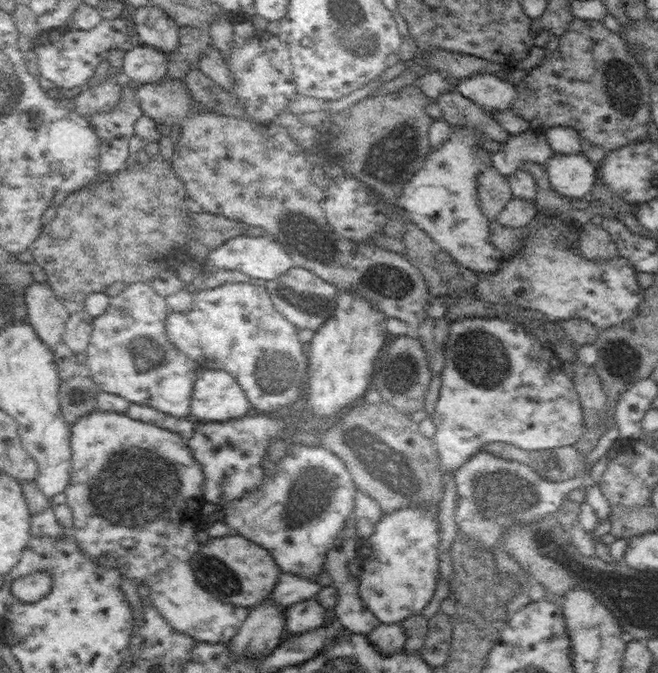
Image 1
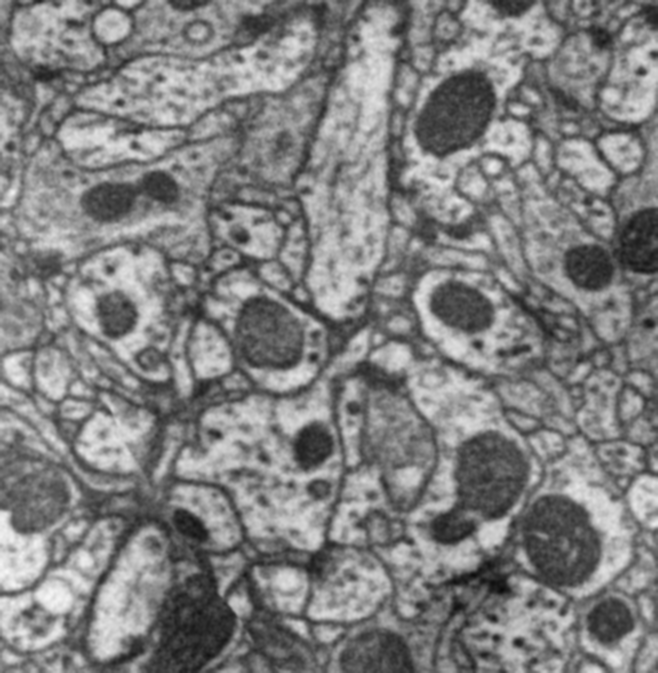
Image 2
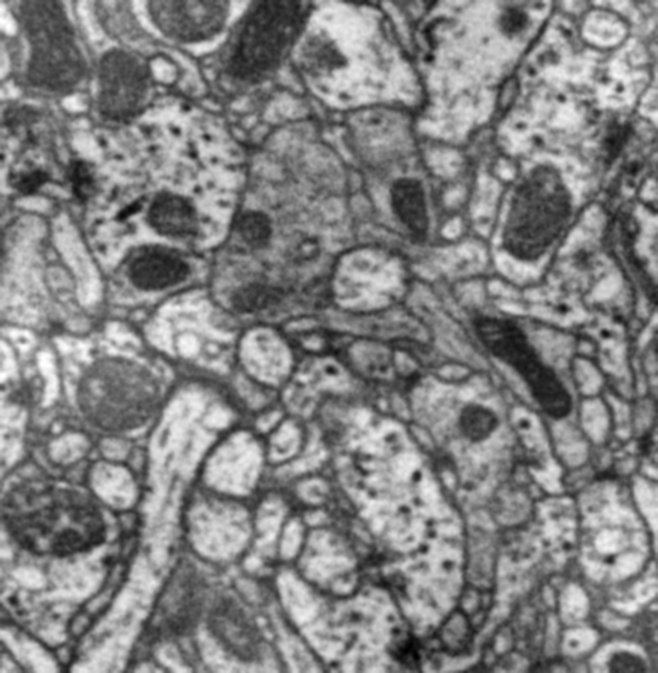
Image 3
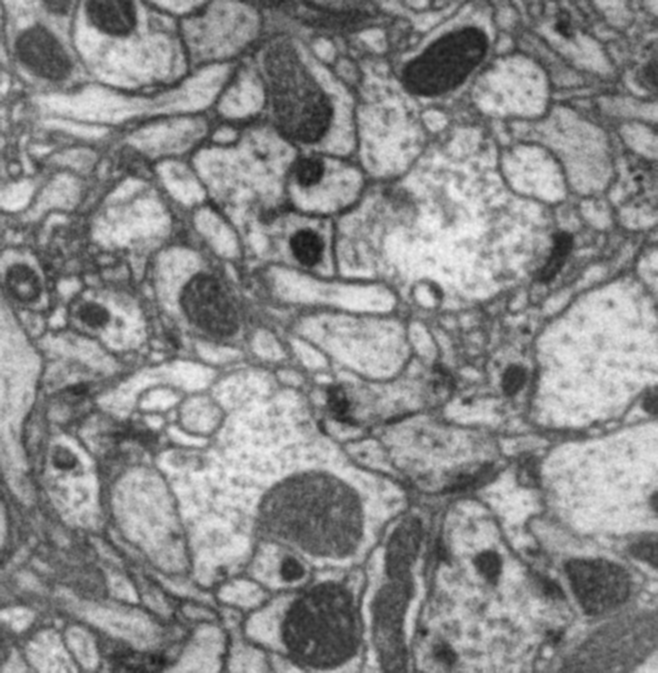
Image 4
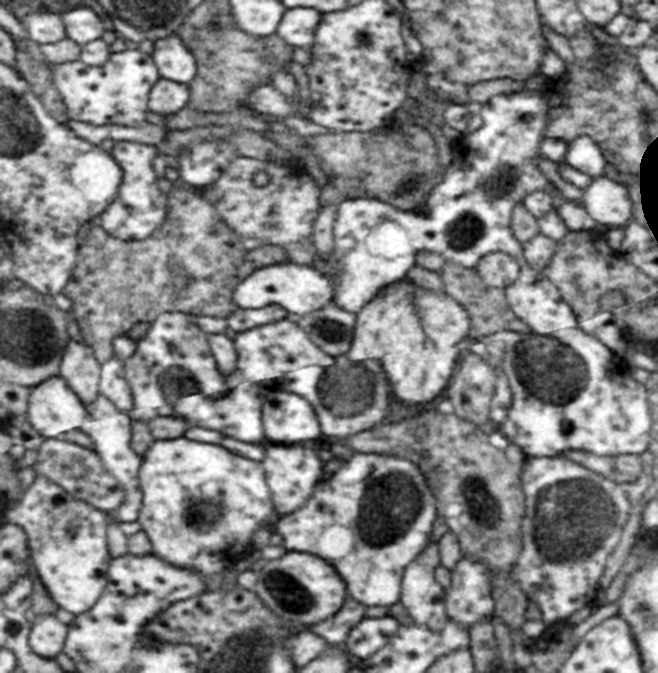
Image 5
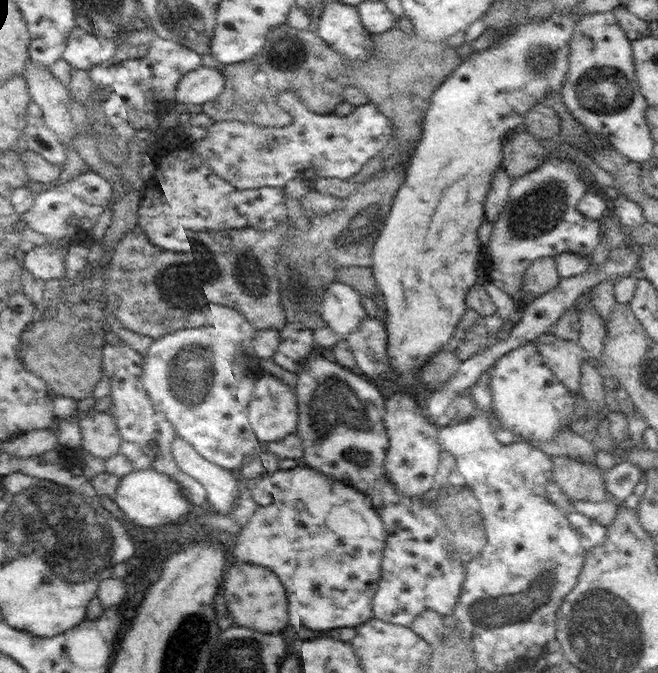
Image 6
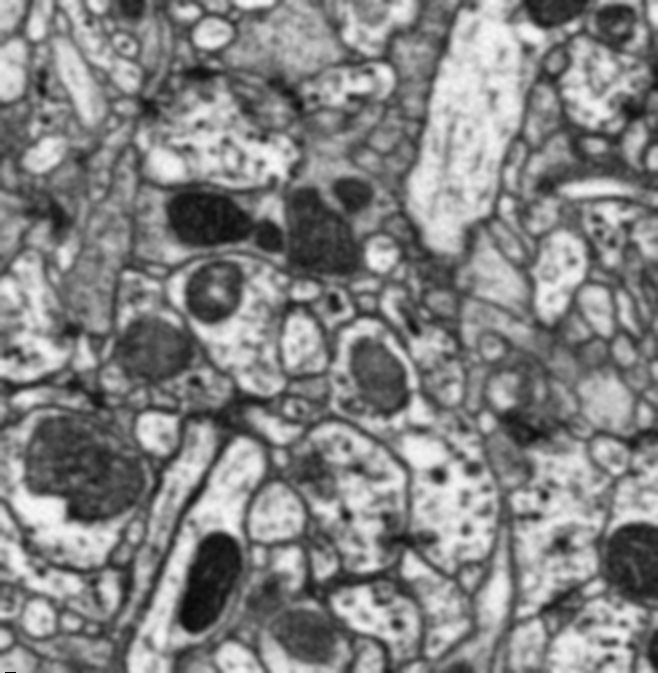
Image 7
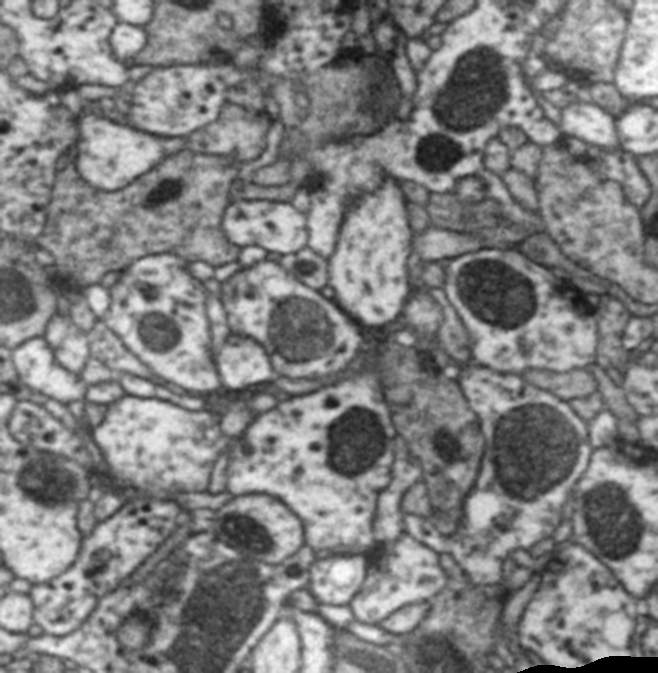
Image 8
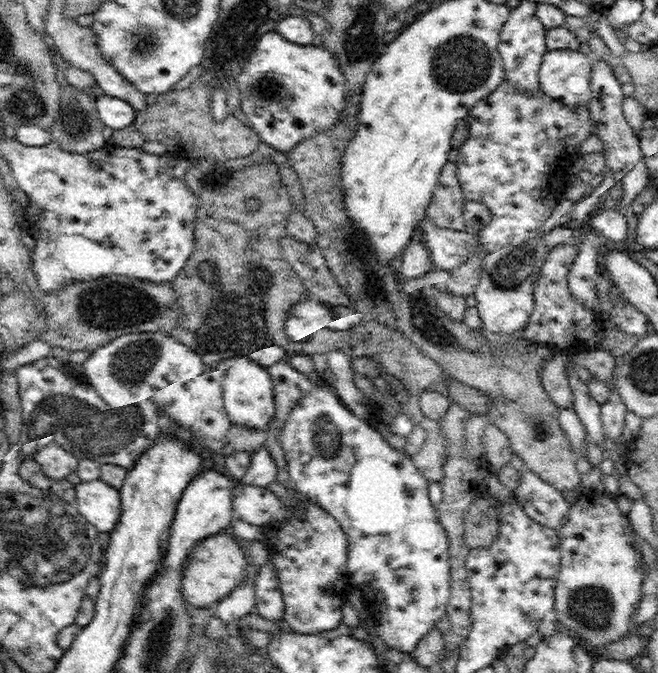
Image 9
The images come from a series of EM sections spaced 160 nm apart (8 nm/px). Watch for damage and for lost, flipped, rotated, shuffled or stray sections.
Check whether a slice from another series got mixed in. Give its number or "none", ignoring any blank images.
4

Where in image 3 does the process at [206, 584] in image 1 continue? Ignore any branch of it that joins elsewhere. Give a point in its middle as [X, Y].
[220, 529]

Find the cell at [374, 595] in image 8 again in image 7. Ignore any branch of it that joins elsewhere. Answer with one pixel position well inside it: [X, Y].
[449, 619]

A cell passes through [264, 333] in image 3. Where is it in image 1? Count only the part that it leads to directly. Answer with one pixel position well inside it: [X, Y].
[218, 397]

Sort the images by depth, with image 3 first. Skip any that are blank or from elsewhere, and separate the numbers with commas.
3, 9, 7, 6, 2, 8, 5, 1

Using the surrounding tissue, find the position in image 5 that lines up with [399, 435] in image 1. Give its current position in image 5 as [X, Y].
[471, 450]

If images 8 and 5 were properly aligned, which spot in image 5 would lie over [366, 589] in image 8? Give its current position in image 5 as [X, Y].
[393, 649]

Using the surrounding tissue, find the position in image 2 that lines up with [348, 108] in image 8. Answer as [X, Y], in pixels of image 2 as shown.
[331, 115]

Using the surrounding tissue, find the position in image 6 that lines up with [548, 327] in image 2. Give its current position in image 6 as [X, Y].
[614, 425]

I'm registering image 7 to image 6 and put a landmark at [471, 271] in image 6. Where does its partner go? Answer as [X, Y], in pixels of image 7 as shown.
[495, 211]

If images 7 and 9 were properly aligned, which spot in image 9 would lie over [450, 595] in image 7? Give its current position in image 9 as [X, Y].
[405, 655]

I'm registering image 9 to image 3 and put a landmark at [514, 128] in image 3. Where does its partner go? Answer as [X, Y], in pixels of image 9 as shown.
[464, 169]

